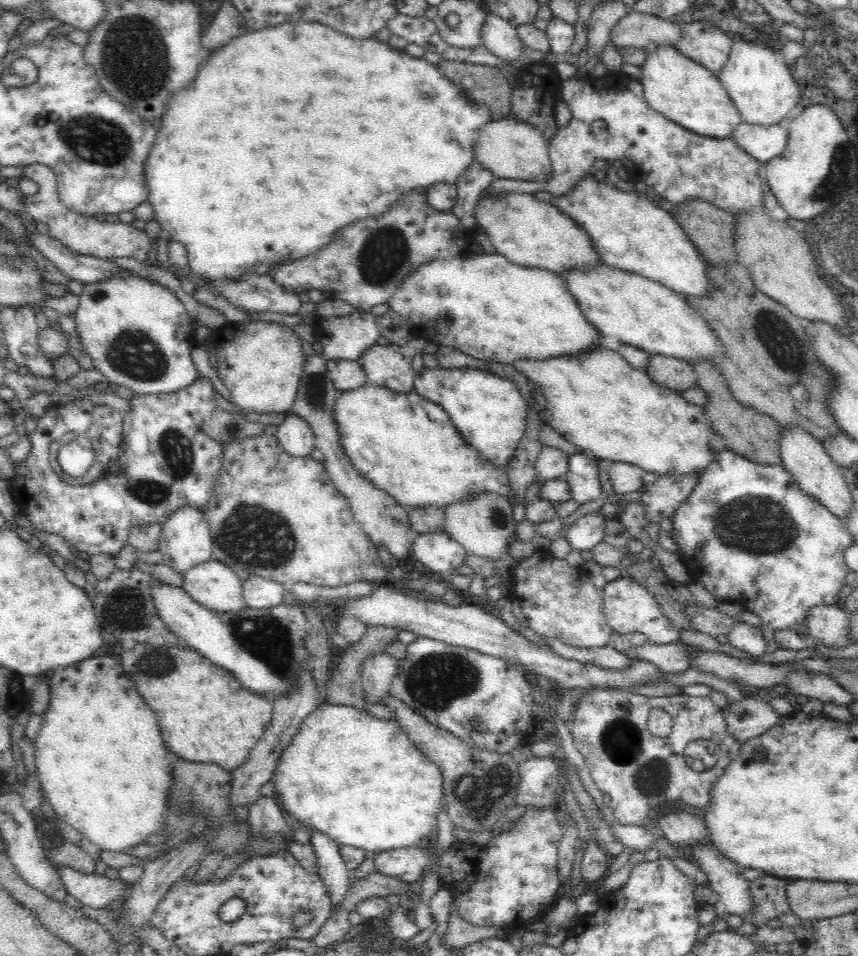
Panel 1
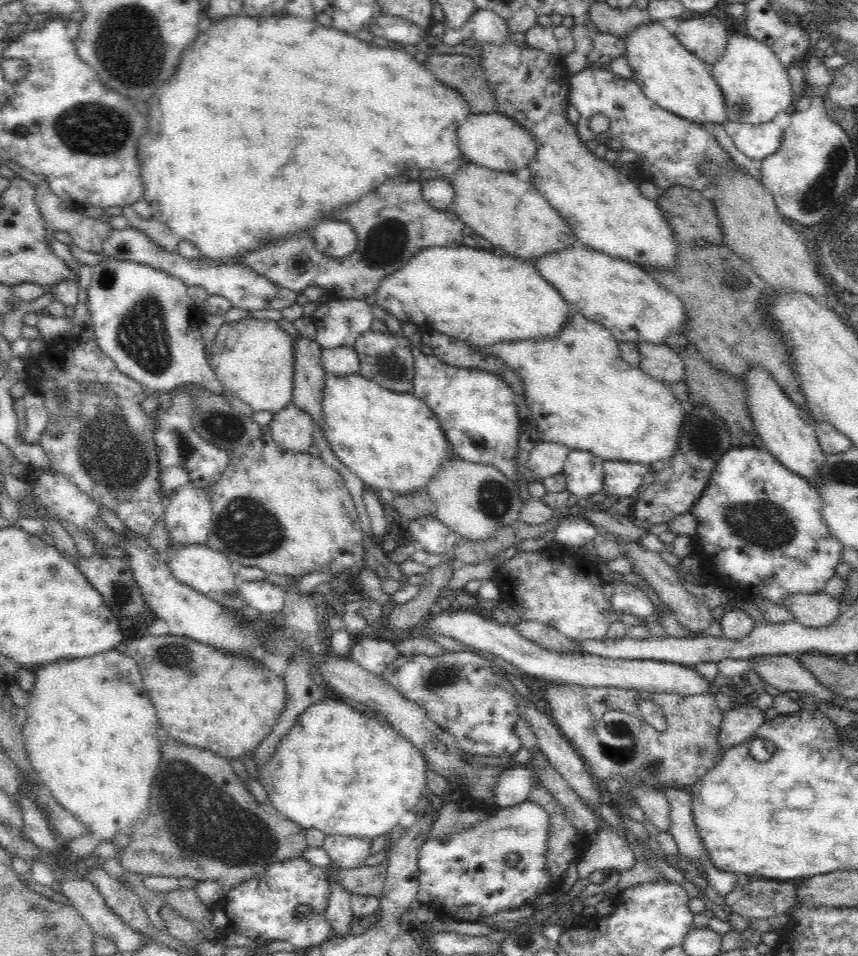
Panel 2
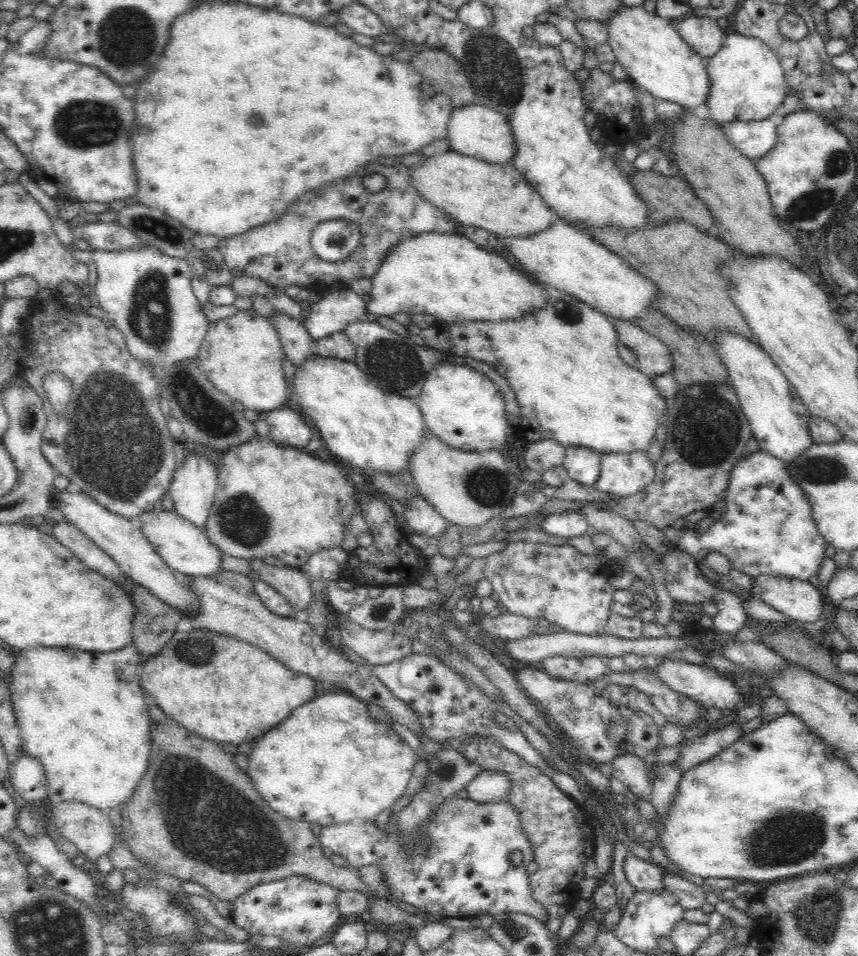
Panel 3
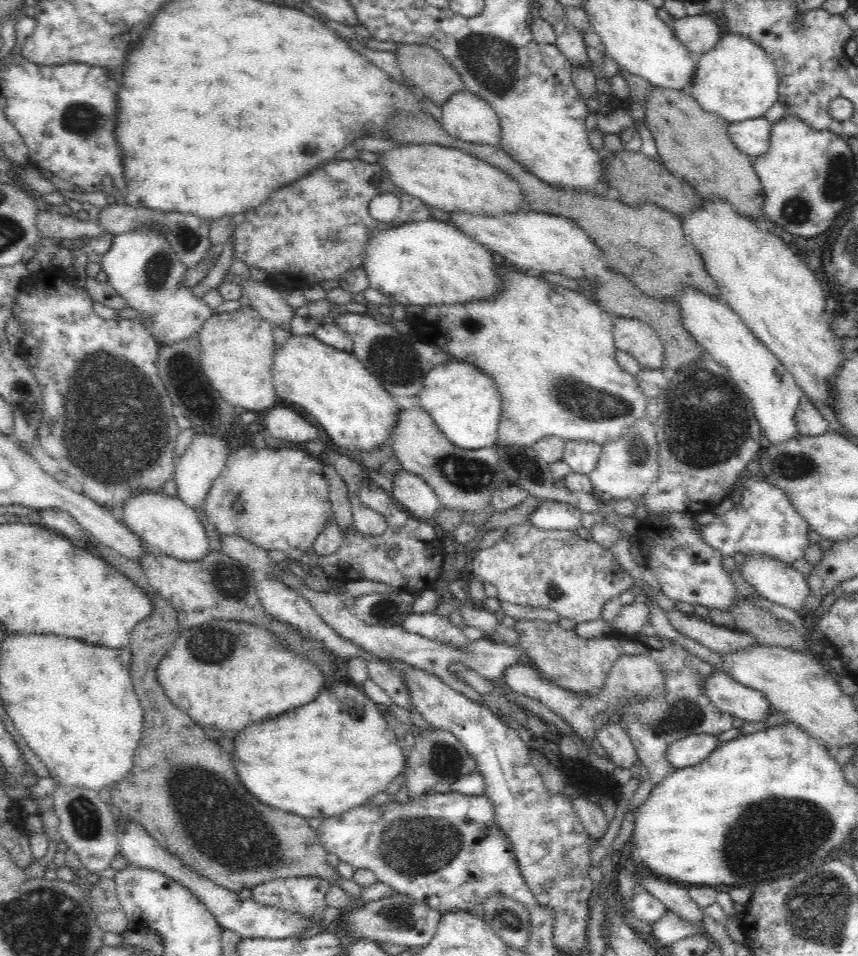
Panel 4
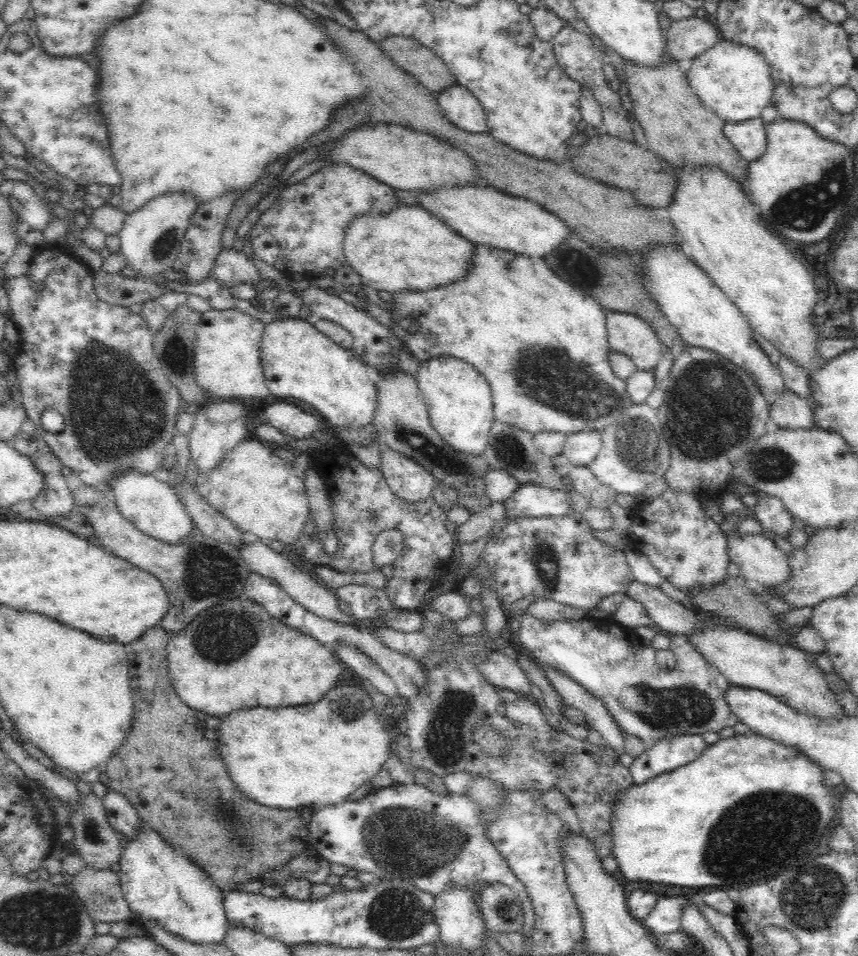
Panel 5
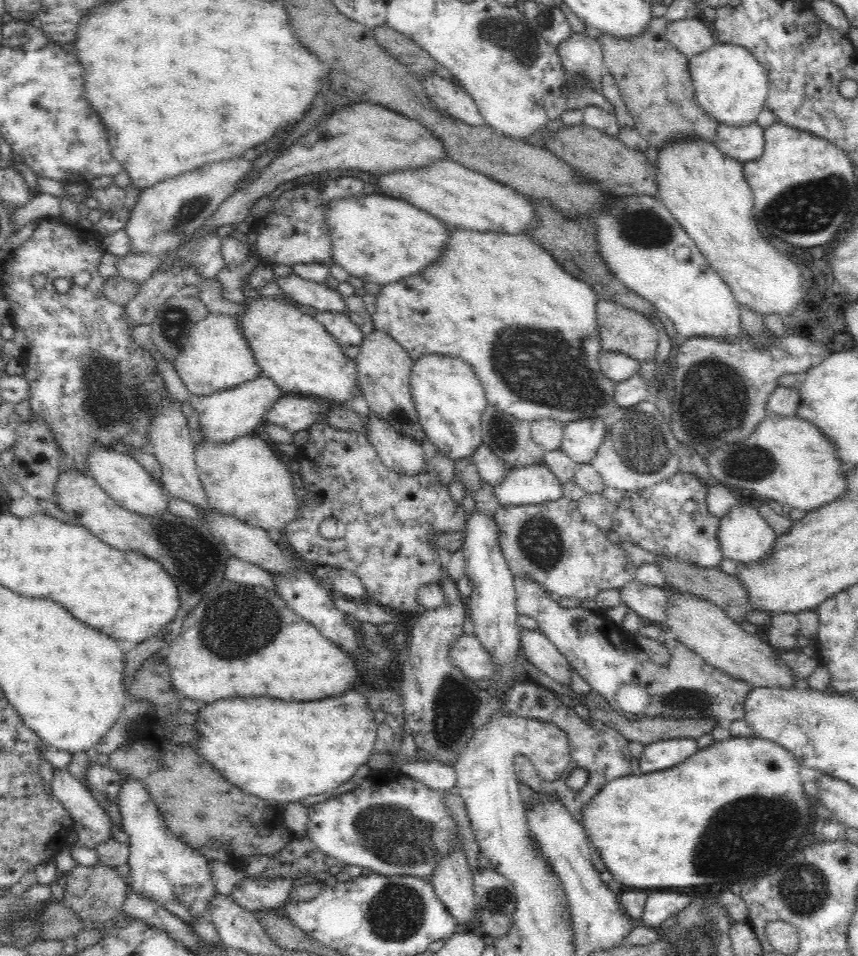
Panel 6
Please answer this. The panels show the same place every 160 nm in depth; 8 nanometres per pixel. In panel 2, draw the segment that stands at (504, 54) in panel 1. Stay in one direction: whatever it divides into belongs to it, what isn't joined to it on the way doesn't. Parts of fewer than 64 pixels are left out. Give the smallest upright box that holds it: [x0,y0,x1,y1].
[441,9,508,46]

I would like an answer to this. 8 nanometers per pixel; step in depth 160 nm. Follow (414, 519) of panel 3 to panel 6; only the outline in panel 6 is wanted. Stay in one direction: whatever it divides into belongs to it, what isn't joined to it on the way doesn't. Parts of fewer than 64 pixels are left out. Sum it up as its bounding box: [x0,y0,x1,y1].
[364,412,426,476]

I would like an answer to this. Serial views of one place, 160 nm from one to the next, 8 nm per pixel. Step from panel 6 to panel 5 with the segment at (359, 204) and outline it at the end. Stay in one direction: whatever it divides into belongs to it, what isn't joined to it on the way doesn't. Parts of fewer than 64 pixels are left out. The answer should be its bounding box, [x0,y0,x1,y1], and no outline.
[343,205,475,294]

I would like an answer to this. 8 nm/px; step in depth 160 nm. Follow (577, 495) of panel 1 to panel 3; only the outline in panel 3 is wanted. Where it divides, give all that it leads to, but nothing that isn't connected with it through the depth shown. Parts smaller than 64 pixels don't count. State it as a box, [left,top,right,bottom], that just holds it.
[563,447,603,486]

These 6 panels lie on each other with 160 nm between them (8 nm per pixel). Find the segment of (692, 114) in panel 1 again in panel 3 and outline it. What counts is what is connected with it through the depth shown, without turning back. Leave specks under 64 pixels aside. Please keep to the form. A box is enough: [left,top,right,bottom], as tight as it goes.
[606,6,710,109]

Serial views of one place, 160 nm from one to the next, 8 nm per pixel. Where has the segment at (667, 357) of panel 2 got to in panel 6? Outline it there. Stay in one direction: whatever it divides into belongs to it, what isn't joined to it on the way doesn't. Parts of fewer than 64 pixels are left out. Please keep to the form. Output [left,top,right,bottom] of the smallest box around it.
[596,298,658,366]

